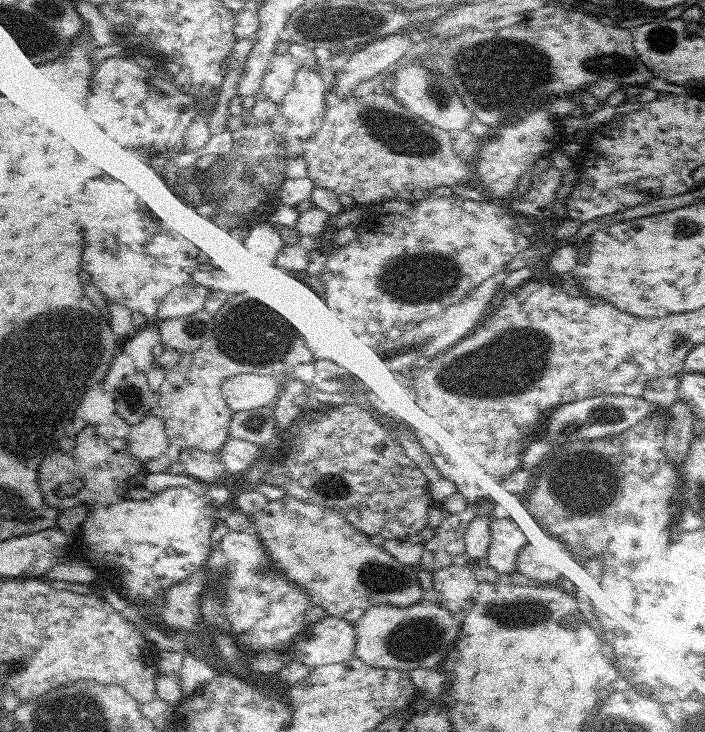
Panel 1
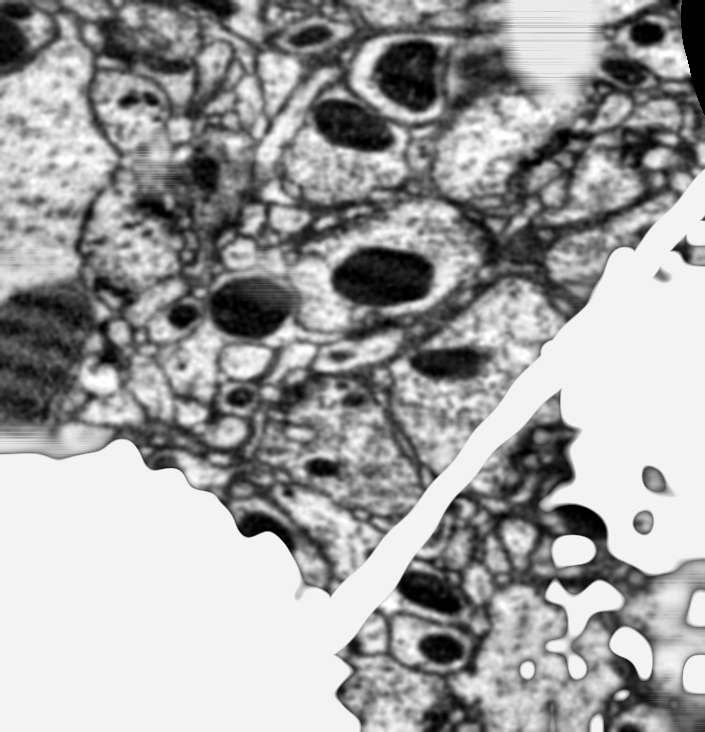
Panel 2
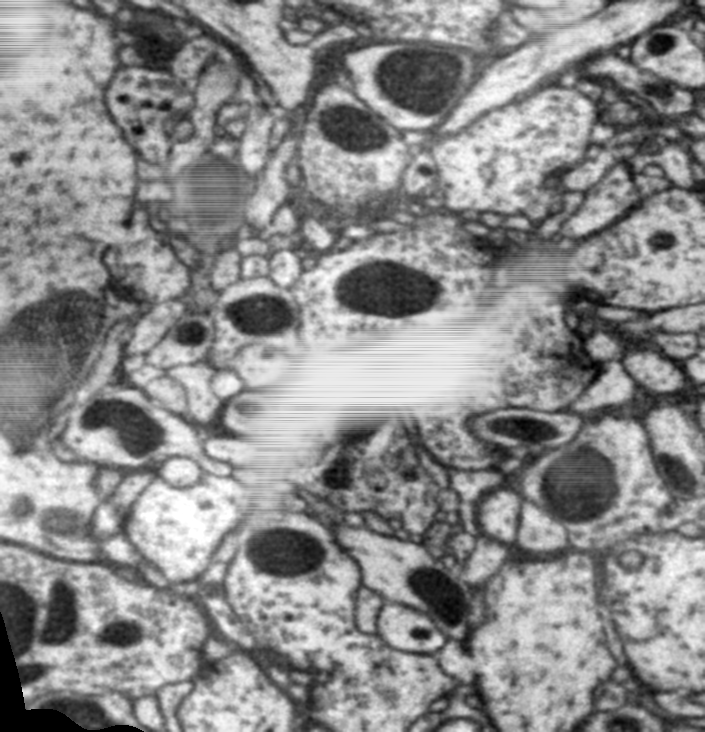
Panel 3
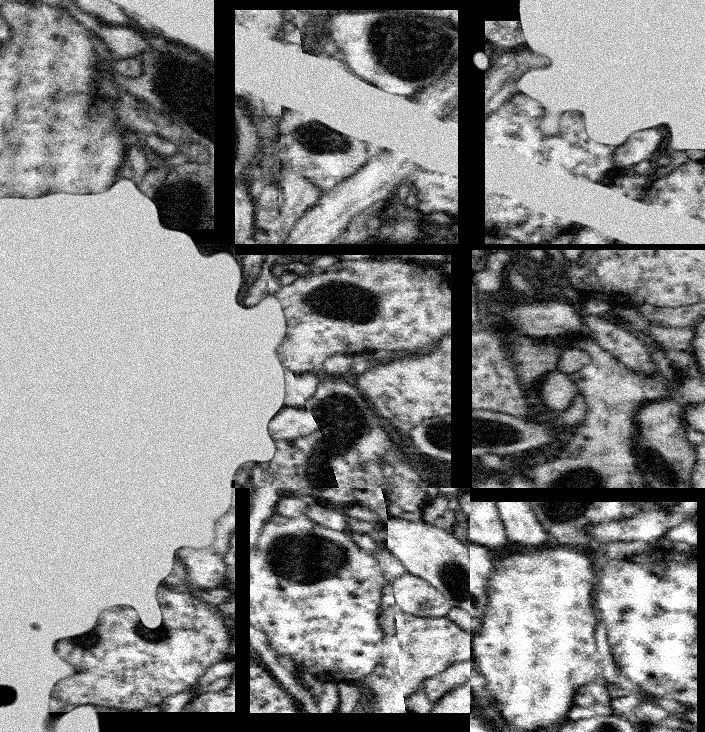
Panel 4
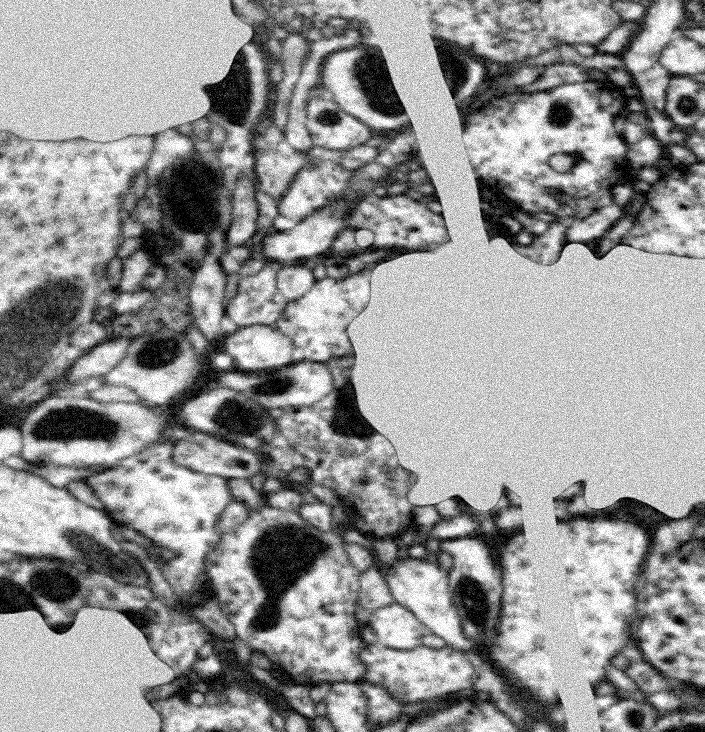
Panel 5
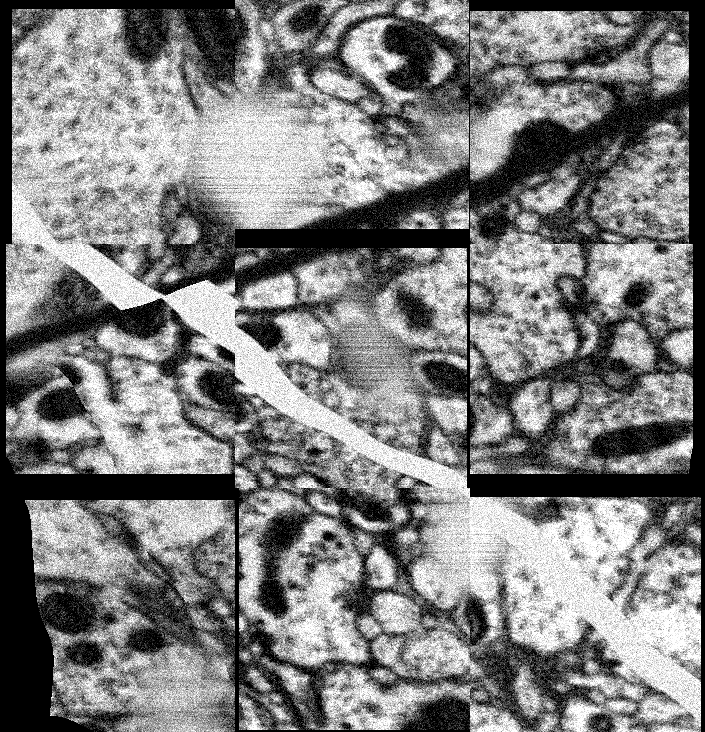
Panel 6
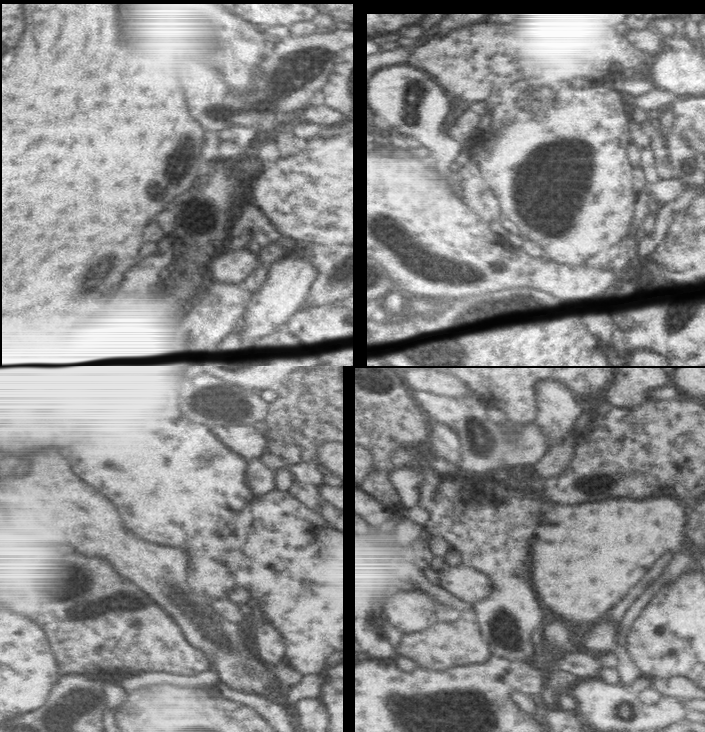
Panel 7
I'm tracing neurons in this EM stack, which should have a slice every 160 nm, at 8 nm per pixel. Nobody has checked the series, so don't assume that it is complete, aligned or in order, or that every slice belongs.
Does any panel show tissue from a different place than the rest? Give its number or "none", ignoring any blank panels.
none

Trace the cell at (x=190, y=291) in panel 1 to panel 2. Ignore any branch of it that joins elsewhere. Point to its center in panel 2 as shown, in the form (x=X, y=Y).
(x=152, y=300)

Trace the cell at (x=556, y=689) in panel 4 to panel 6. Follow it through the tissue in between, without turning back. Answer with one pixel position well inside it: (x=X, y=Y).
(x=574, y=549)

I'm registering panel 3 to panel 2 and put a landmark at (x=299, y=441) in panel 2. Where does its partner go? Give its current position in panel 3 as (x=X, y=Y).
(x=314, y=455)

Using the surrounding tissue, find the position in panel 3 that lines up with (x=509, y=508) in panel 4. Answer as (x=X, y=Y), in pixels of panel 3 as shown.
(x=527, y=495)

